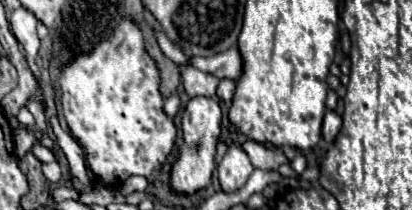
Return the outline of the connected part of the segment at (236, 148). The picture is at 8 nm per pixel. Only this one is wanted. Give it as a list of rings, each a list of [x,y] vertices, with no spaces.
[[[232,142],[228,146],[226,156],[218,164],[218,180],[220,180],[222,190],[230,192],[230,190],[242,188],[252,172],[254,172],[254,166],[248,154],[242,150],[240,142]]]

